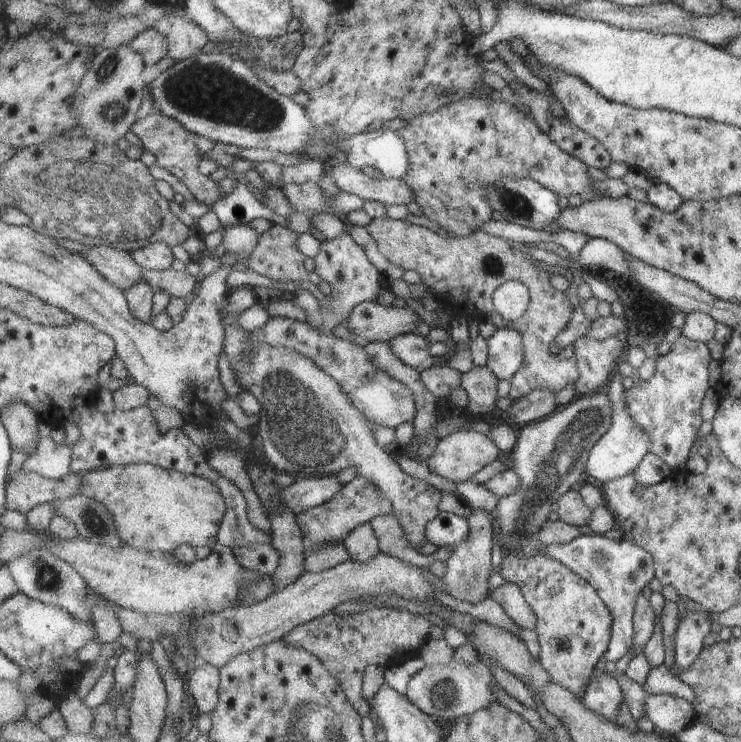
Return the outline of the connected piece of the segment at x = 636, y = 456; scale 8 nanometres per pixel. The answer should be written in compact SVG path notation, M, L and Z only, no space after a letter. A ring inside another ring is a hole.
M617 373L606 386L606 390L613 402L615 414L614 426L593 448L587 466L587 480L593 481L598 485L609 483L620 477L629 475L636 470L638 464L644 460L644 456L650 452L650 435L647 435L645 430L641 429L636 421L633 421L631 414L627 413L624 402L625 389L622 386L623 378L623 375Z

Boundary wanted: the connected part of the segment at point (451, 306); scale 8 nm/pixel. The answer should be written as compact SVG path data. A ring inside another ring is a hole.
M378 217L366 226L369 234L377 241L380 252L392 263L402 266L405 270L416 270L428 286L444 305L447 310L454 310L457 316L467 315L471 318L481 316L485 320L494 322L498 330L503 328L519 330L525 340L527 350L527 360L520 369L518 375L512 380L511 398L514 401L524 400L536 389L548 389L558 394L560 390L566 390L568 386L574 386L580 380L577 361L575 357L574 344L569 344L562 349L560 354L555 355L551 351L551 344L554 340L570 326L574 320L574 306L570 298L563 291L557 290L550 282L550 273L538 266L534 266L524 258L522 252L514 250L512 244L506 239L493 236L488 232L476 231L467 237L446 238L424 226L412 224L406 219L394 219L391 217ZM510 281L520 281L528 285L531 290L532 304L528 312L524 314L520 321L509 321L495 305L496 291Z

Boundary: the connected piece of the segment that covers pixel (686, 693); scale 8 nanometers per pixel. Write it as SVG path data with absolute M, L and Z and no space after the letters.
M663 664L650 671L643 689L648 695L672 695L683 698L692 706L695 699L692 688L675 677Z

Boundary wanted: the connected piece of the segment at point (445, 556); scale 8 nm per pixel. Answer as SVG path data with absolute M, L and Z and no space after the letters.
M382 515L372 522L377 532L381 549L390 556L401 558L407 563L418 565L428 570L434 561L446 561L452 558L455 550L448 550L446 547L439 548L432 555L422 554L407 537L407 532L402 521L394 515Z

